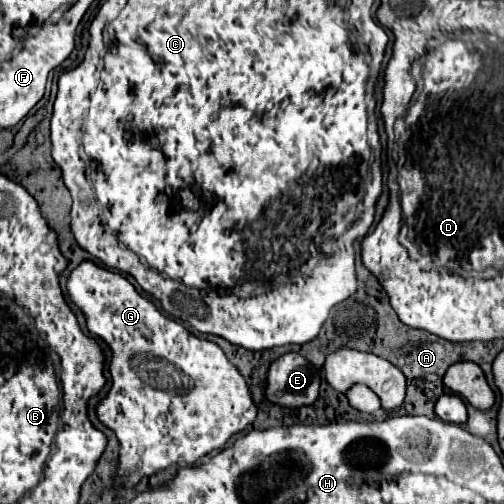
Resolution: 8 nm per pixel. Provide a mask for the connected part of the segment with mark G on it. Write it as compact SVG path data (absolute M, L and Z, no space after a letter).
M82 261L70 273L66 289L72 303L82 311L90 335L100 337L112 351L112 387L96 405L96 415L102 425L116 433L120 443L118 467L112 473L116 487L134 487L144 477L152 477L170 465L194 465L210 451L222 449L232 435L256 421L258 407L252 399L250 385L228 361L224 351L216 343L192 335L174 319L164 317L126 277L102 269L92 261Z

